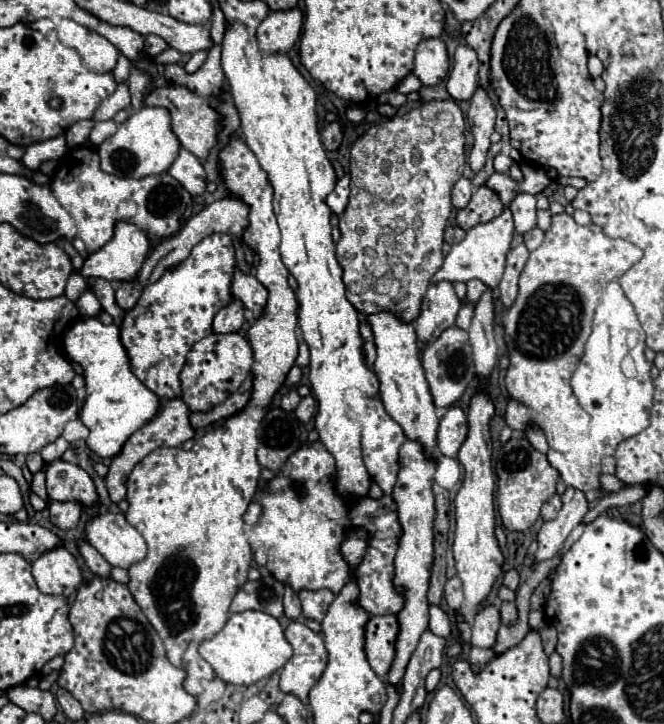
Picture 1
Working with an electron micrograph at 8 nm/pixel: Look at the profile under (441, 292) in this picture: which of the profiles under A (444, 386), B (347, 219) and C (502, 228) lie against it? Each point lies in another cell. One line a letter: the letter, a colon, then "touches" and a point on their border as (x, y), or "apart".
A: touches (439, 336)
B: touches (421, 304)
C: touches (443, 280)

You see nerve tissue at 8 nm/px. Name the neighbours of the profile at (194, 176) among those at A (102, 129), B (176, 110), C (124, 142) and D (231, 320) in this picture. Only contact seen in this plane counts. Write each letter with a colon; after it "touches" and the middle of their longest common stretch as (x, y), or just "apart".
A: apart
B: touches (191, 152)
C: touches (174, 159)
D: apart

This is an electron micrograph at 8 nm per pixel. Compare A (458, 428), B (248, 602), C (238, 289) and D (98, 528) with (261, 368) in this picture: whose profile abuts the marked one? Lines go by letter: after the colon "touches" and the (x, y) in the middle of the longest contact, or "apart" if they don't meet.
A: apart
B: touches (238, 590)
C: touches (266, 290)
D: touches (145, 543)

